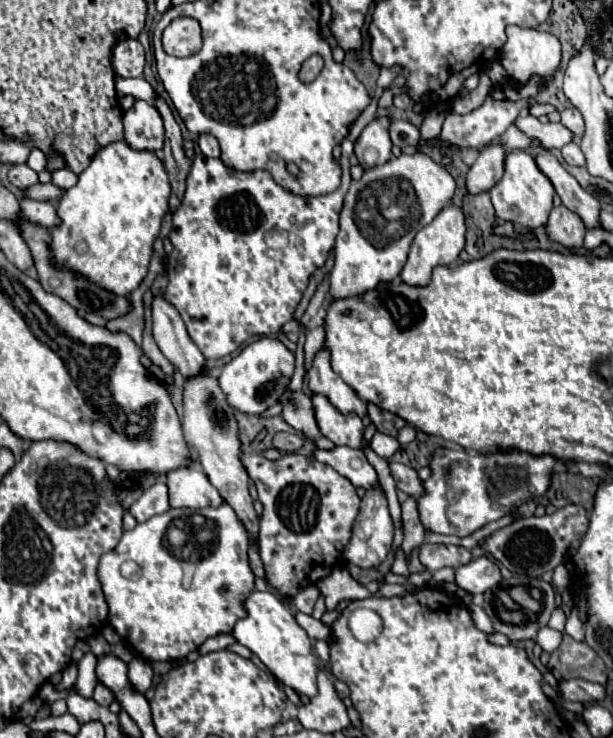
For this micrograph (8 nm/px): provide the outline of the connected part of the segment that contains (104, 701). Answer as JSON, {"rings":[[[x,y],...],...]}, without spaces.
{"rings":[[[97,683],[95,691],[93,691],[93,699],[103,705],[103,707],[109,707],[111,703],[115,703],[115,695],[111,695],[111,691],[107,691],[107,687],[103,687],[103,683]]]}

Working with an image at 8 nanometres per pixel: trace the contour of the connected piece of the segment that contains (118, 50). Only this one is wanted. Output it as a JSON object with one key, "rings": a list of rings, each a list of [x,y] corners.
{"rings":[[[135,39],[121,41],[113,47],[113,67],[119,77],[141,77],[145,67],[143,45]]]}

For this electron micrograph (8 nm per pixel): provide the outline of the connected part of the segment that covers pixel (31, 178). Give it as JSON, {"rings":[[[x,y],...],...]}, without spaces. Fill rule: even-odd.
{"rings":[[[17,163],[9,167],[9,181],[19,189],[27,189],[29,185],[37,183],[37,173],[29,165]]]}

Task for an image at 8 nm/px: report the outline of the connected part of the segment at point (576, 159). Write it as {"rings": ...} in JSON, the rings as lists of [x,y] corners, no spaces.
{"rings":[[[569,143],[561,149],[563,153],[563,159],[567,161],[567,165],[577,165],[577,167],[585,167],[585,155],[583,151],[579,149],[577,143]]]}

